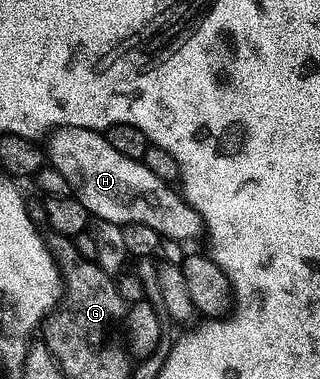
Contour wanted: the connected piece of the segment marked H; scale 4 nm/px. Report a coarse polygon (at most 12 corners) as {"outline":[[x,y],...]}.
{"outline":[[57,129],[46,156],[93,218],[189,243],[204,221],[103,132]]}

